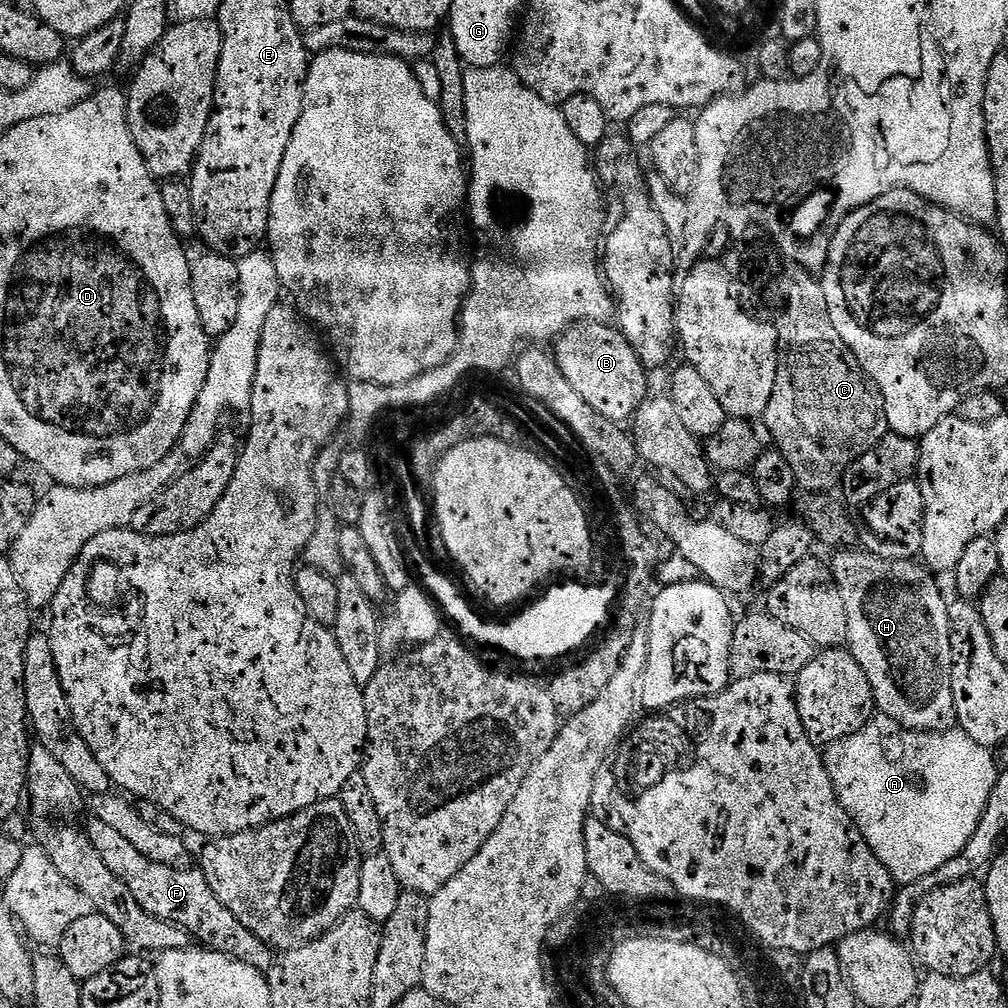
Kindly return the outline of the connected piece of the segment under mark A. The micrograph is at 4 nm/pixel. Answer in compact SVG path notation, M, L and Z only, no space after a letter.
M883 714L873 715L869 724L862 726L862 730L858 730L858 734L850 734L836 744L827 745L823 757L832 783L836 785L836 796L840 799L840 805L858 826L858 830L866 838L872 853L879 858L882 866L886 866L892 879L900 886L913 884L916 880L921 880L923 876L934 874L934 870L938 870L938 866L946 866L946 862L950 862L950 858L954 858L954 854L962 854L962 846L966 846L966 842L970 842L970 838L974 838L974 830L978 830L978 822L986 810L990 790L994 790L996 785L997 772L994 768L992 749L978 745L965 732L959 730L914 732L910 728L903 728L901 724Z

